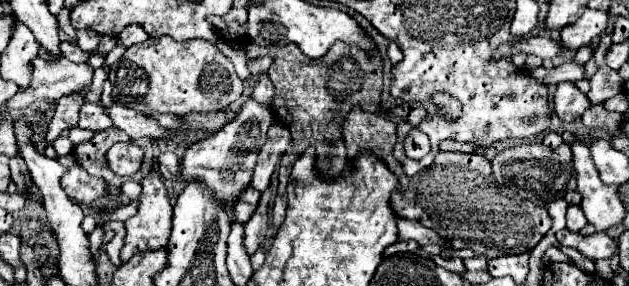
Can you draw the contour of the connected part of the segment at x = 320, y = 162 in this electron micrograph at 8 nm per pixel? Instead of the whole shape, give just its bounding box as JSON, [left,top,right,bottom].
[246,44,382,180]

